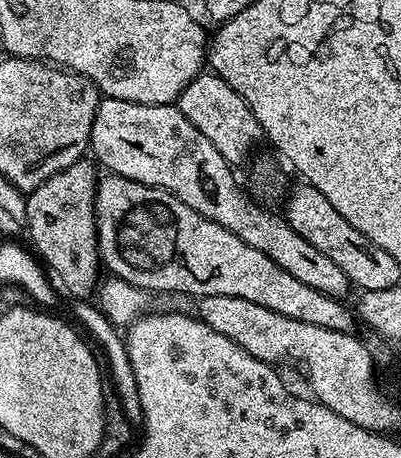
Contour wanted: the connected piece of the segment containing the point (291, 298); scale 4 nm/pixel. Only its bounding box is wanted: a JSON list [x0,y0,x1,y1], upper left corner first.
[96,174,356,333]

